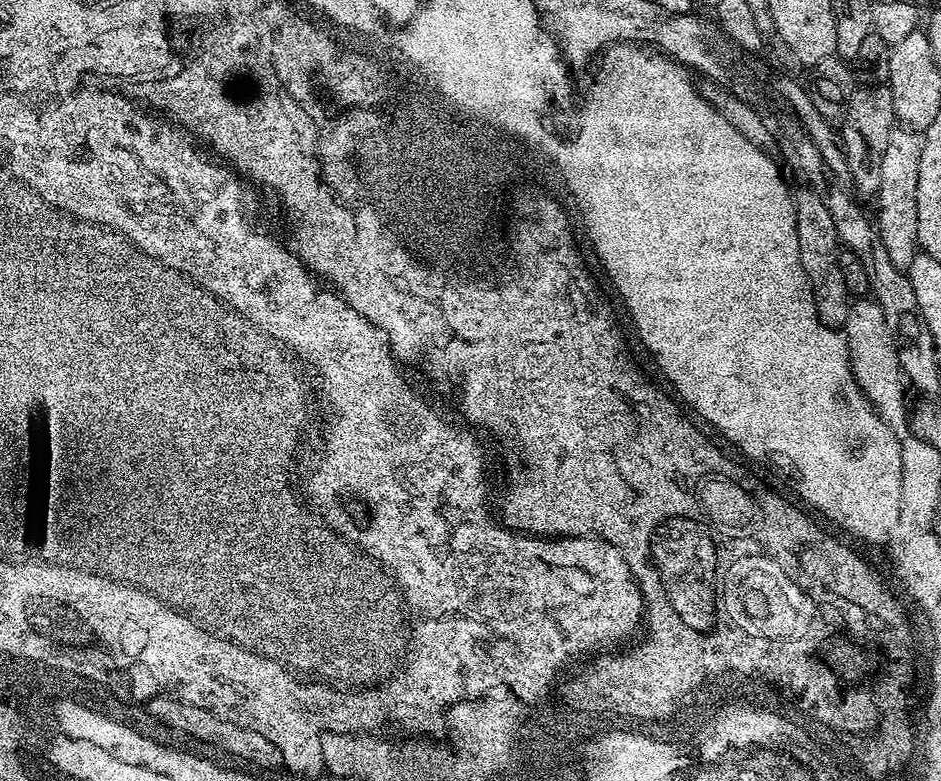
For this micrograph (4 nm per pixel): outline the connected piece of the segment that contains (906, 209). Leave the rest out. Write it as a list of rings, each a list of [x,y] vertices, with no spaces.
[[[908,130],[893,131],[886,150],[880,157],[882,160],[882,178],[878,193],[878,201],[880,200],[878,231],[886,254],[890,254],[890,262],[894,262],[894,266],[901,270],[907,270],[918,255],[918,162],[920,161],[921,141],[917,137],[915,140],[911,135],[915,136]]]

